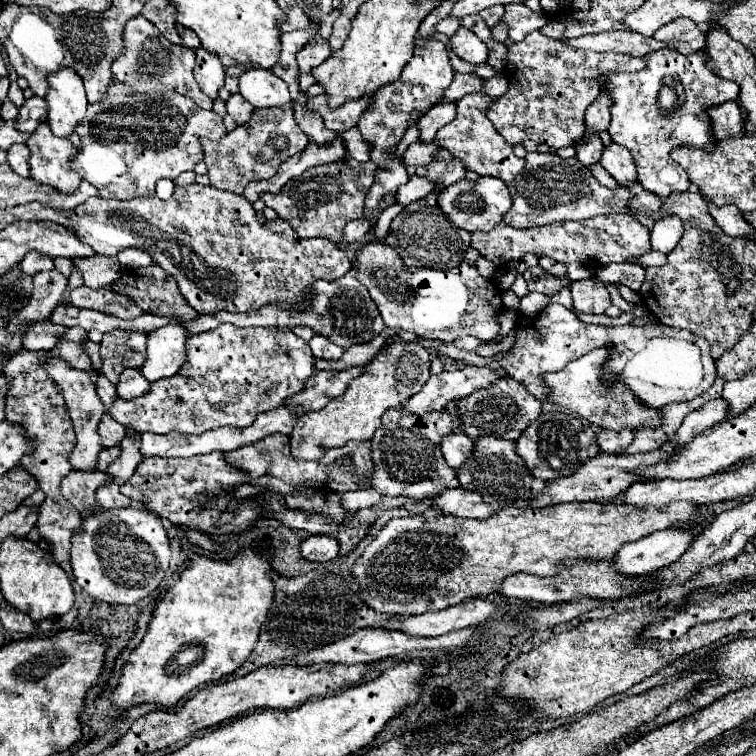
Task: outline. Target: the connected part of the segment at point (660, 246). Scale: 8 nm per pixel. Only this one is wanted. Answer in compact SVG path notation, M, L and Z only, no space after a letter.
M668 215L662 221L656 221L654 229L650 231L652 249L656 249L660 253L670 253L678 245L682 233L684 233L684 227L682 227L680 219L674 215Z

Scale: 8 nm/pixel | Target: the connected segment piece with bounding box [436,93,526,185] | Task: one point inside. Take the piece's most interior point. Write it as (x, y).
(471, 137)

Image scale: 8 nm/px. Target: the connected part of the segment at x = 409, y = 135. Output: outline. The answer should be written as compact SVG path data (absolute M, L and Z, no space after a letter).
M416 125L410 126L402 138L402 141L400 141L398 147L394 150L394 153L396 153L396 155L400 155L400 157L403 157L402 155L404 155L407 147L418 140L418 136L419 130Z

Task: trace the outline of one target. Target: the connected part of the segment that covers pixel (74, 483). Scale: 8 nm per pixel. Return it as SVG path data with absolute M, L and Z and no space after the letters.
M70 471L62 479L62 495L78 509L78 511L90 511L94 507L94 493L98 487L102 487L108 481L106 473L82 473L82 471Z

